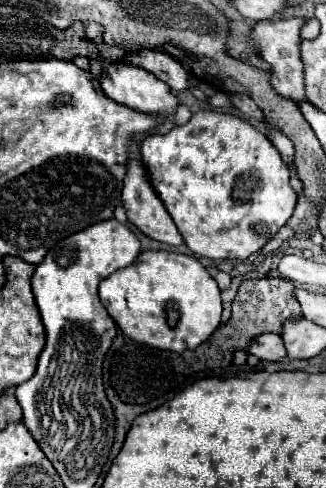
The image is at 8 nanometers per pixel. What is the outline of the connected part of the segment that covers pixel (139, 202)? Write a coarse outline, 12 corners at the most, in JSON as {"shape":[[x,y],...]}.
{"shape":[[130,153],[122,203],[146,237],[178,247],[170,219],[136,155]]}

